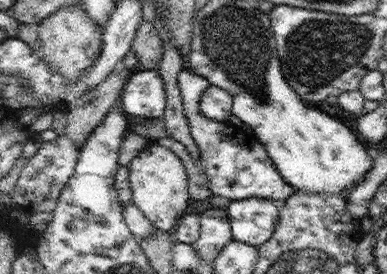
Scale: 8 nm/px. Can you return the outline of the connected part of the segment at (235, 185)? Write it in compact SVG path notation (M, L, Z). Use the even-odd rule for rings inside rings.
M189 68L182 69L178 74L177 83L192 138L200 150L199 165L208 176L208 189L214 196L228 198L231 201L264 198L282 204L295 193L296 189L280 176L278 169L252 131L248 133L241 126L233 126L228 121L216 122L201 115L198 102L200 102L202 92L210 86L206 78Z

